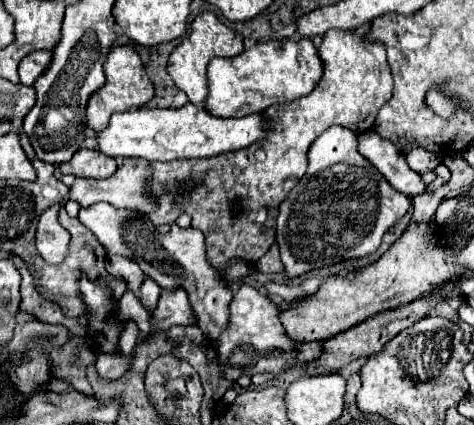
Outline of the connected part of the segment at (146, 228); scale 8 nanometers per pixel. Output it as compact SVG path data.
M103 202L81 208L79 220L97 236L107 254L119 254L137 262L145 276L155 280L165 290L181 286L189 296L193 312L197 312L197 326L205 332L205 336L217 336L227 326L229 302L233 298L233 292L223 276L207 262L203 232L195 228L181 230L179 226L171 226L171 232L159 234L157 228L143 214L117 210L111 208L111 204Z

